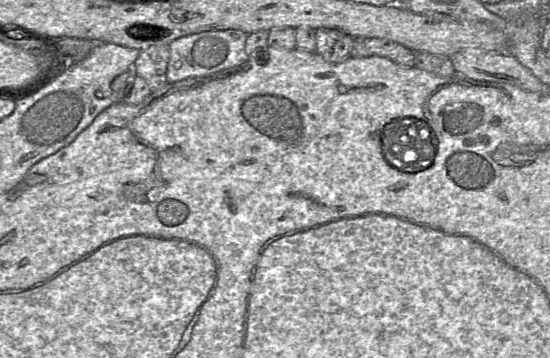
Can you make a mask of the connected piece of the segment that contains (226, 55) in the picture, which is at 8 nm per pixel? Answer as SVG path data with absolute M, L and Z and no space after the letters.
M237 29L212 30L179 37L169 44L170 57L166 71L167 83L203 77L228 68L239 66L248 60L245 43L248 34Z

